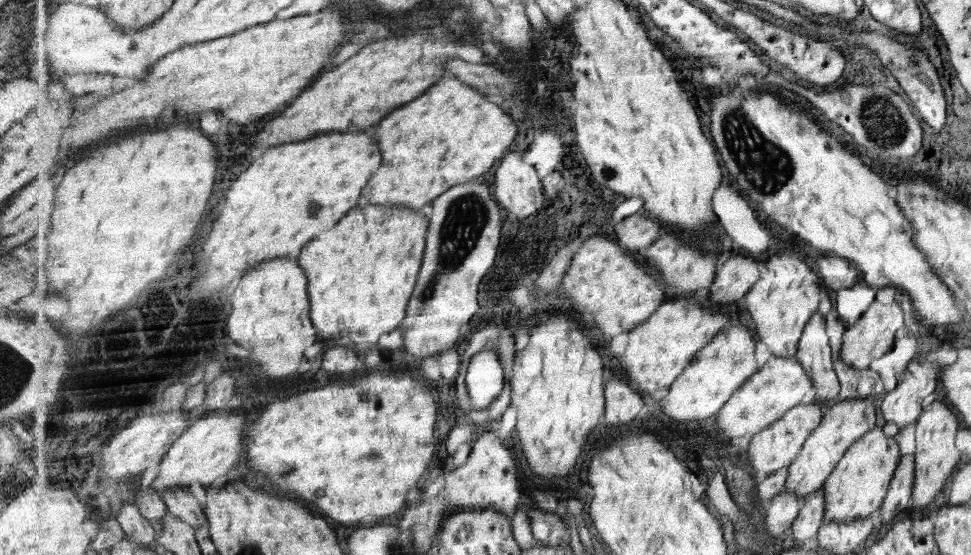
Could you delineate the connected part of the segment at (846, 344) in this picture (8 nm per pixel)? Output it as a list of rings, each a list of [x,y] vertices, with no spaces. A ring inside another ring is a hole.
[[[875,302],[863,317],[855,324],[846,324],[846,330],[842,337],[841,354],[846,363],[851,365],[855,370],[869,369],[871,362],[877,360],[880,356],[891,351],[893,341],[895,341],[895,332],[903,327],[903,312],[897,302],[889,304],[880,304]]]

